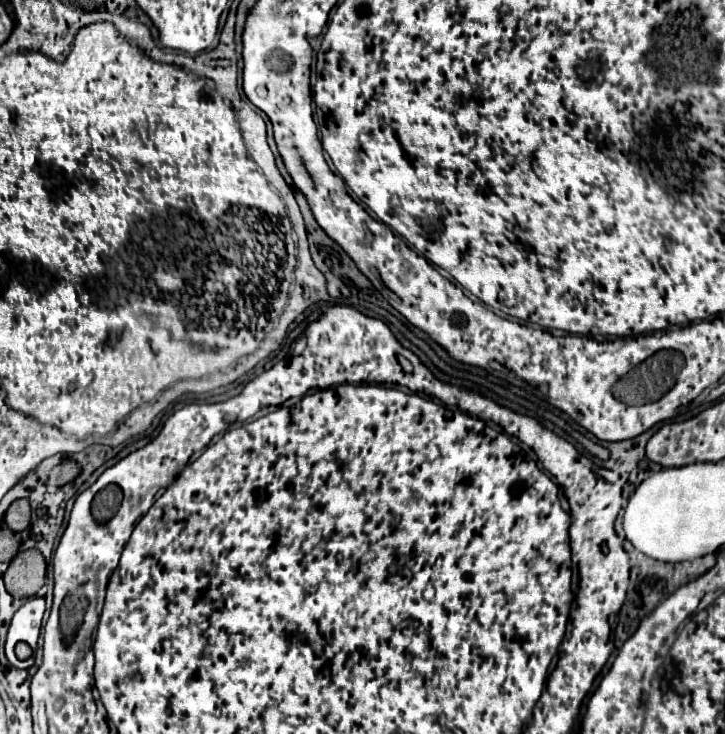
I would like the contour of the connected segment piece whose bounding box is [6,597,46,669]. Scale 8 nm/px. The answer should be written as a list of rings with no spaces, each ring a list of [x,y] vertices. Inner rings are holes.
[[[32,597],[30,601],[26,601],[14,615],[10,629],[8,629],[8,637],[6,637],[6,657],[8,661],[18,667],[18,669],[28,669],[34,661],[20,661],[14,655],[14,645],[18,641],[26,641],[32,649],[36,649],[38,643],[38,635],[40,635],[40,627],[42,627],[42,617],[46,611],[46,601],[44,597]]]

